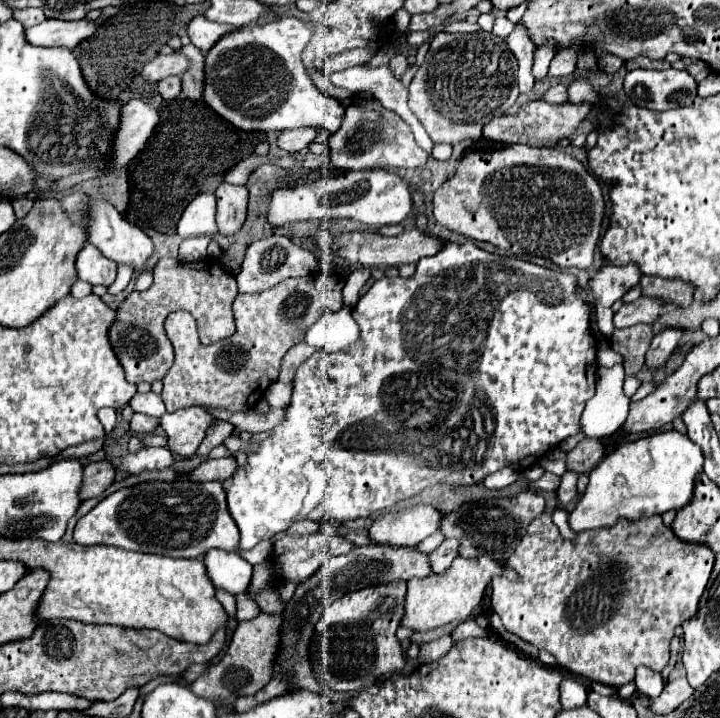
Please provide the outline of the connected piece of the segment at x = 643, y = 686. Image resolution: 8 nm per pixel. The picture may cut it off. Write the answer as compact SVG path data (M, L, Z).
M638 667L634 681L636 681L638 691L648 695L648 697L658 697L662 693L662 687L664 687L664 681L662 681L660 673L652 671L648 667Z

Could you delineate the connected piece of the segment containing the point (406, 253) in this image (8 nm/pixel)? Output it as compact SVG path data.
M322 225L314 235L312 241L326 253L336 253L338 257L342 257L348 263L360 263L364 267L398 267L404 263L418 263L418 259L422 257L430 257L438 251L438 247L444 243L438 237L432 235L424 235L418 229L408 229L402 235L396 237L384 237L378 231L346 231L346 233L338 233L334 235L332 229L328 225Z

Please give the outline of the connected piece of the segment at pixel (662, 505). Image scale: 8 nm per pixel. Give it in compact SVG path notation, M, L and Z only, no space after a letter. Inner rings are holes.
M674 429L622 443L608 453L590 473L590 483L570 511L568 525L574 533L598 527L612 527L618 521L638 521L642 517L678 511L692 501L696 477L702 473L702 449Z

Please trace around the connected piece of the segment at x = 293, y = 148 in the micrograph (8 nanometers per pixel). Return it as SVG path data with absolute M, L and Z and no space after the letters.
M298 127L278 133L278 147L288 153L298 153L300 149L308 147L318 135L318 129L314 127Z

